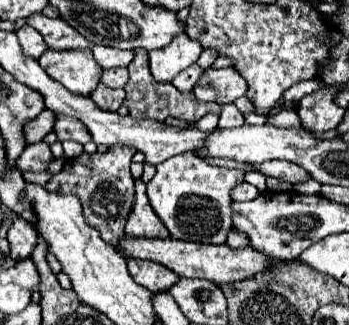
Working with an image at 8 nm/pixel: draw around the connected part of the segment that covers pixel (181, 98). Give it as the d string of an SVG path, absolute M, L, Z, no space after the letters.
M140 48L134 50L134 60L128 66L128 72L130 72L130 80L124 86L124 90L126 90L124 106L130 110L130 116L134 116L134 118L152 118L152 120L162 122L168 116L174 116L178 120L196 122L206 114L220 114L220 110L222 110L222 106L216 102L198 102L192 92L178 92L168 82L156 82L148 68L148 52L144 52Z

